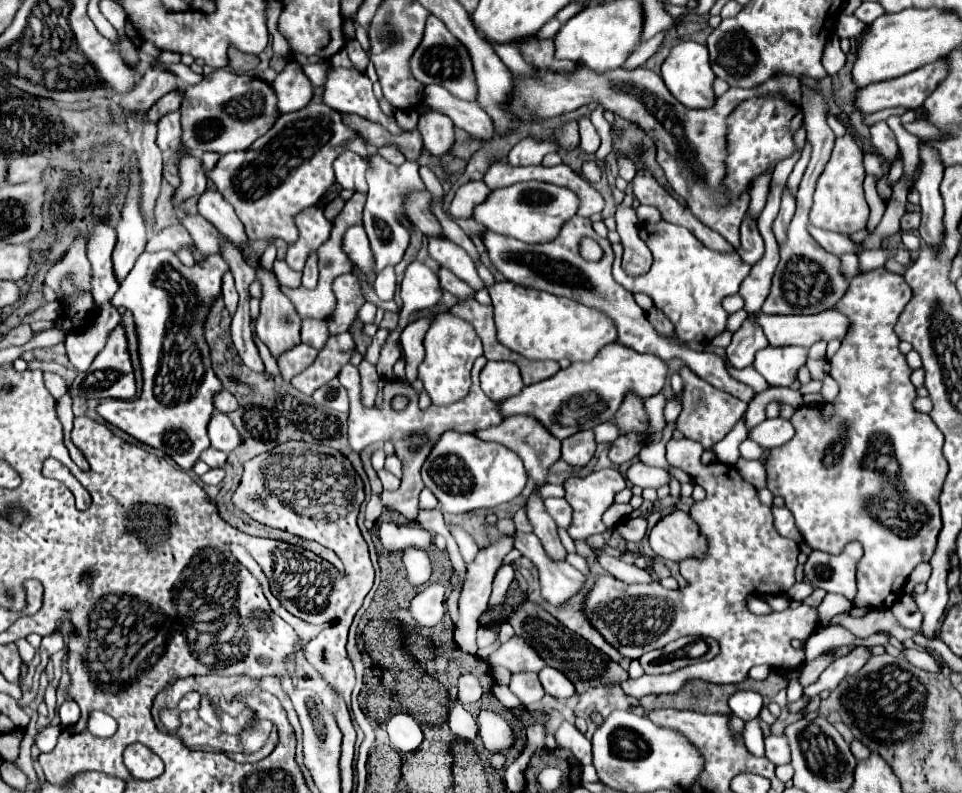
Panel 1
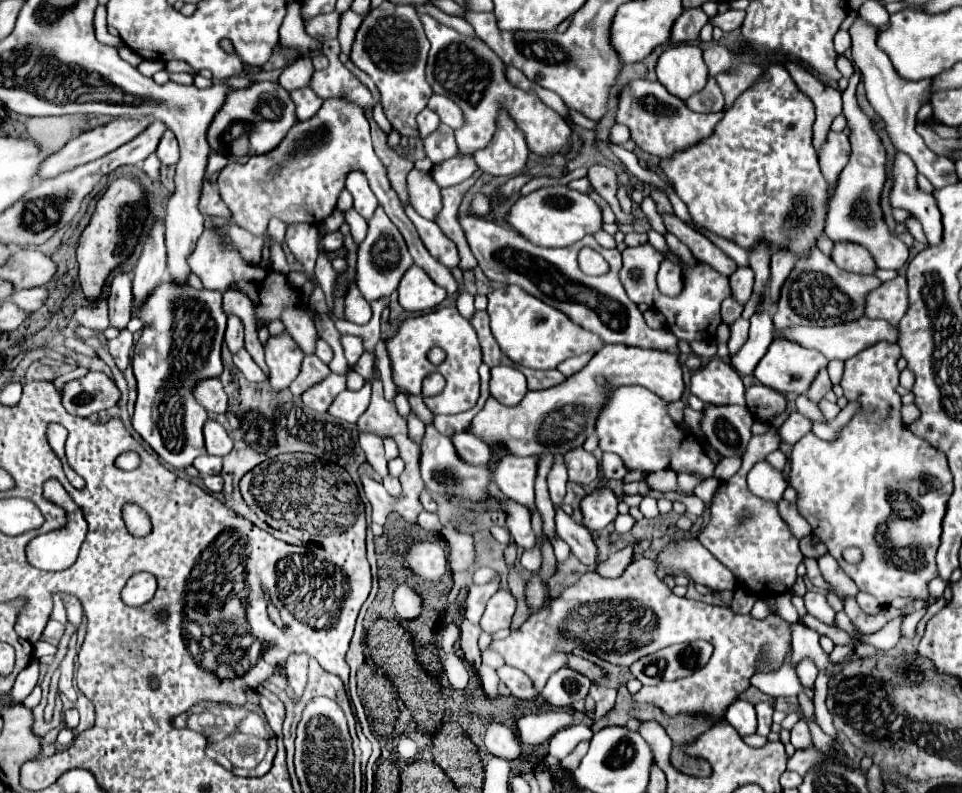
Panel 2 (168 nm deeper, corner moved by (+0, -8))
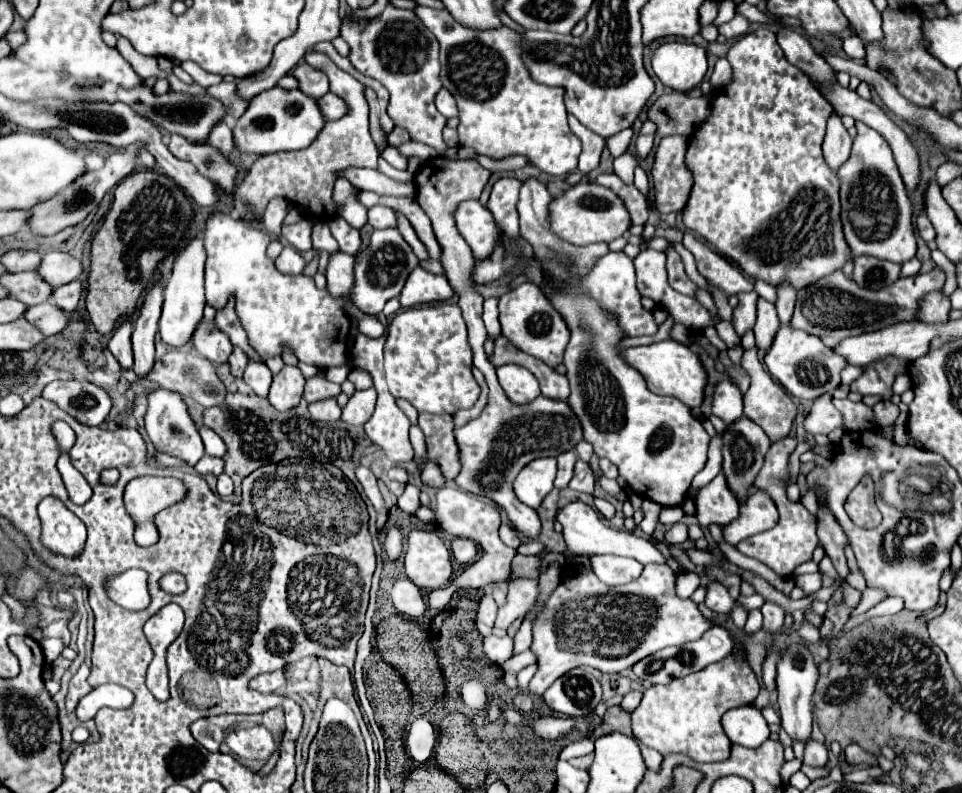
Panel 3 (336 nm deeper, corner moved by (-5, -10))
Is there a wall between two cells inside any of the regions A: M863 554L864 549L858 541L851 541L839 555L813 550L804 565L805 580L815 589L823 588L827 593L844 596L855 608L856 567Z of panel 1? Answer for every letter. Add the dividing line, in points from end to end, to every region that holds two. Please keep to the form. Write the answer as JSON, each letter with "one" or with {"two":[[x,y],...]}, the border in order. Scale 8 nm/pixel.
{"A":"one"}

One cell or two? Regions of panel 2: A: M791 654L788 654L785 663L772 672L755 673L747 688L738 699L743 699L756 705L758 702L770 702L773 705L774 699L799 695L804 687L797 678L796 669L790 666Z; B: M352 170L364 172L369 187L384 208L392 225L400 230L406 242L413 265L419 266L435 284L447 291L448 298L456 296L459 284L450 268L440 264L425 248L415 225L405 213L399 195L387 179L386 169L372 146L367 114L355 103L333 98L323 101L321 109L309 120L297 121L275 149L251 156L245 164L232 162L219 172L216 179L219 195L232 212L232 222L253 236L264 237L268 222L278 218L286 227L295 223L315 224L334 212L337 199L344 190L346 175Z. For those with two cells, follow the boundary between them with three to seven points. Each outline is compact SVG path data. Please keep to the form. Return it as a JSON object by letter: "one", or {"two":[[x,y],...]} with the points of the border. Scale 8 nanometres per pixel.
{"A":{"two":[[750,686],[753,685],[773,699]]},"B":"one"}

